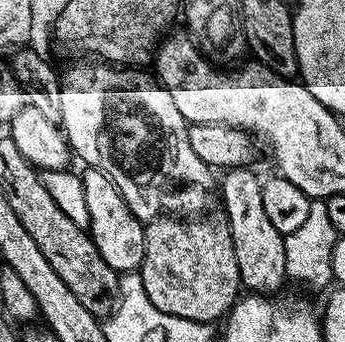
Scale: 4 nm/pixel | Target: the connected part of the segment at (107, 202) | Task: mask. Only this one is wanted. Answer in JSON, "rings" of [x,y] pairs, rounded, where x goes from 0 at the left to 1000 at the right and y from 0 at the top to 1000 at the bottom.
{"rings":[[[249,491],[235,520],[261,640],[255,675],[278,731],[290,731],[290,754],[301,754],[301,766],[313,766],[313,778],[325,778],[325,789],[345,801],[400,795],[417,766],[423,670],[414,646],[400,643],[383,614],[371,614],[348,556],[336,556],[313,509],[275,491]]]}

